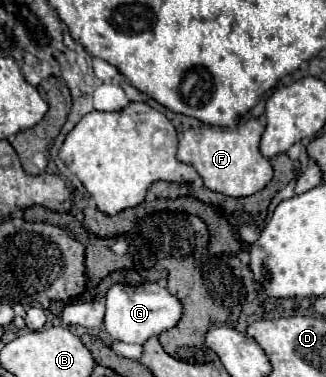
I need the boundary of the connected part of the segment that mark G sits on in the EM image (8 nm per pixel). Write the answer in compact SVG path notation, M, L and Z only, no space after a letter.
M117 283L107 291L105 299L105 329L115 341L123 343L145 343L151 335L161 335L163 331L173 329L183 315L181 301L157 283L143 283L139 287Z

